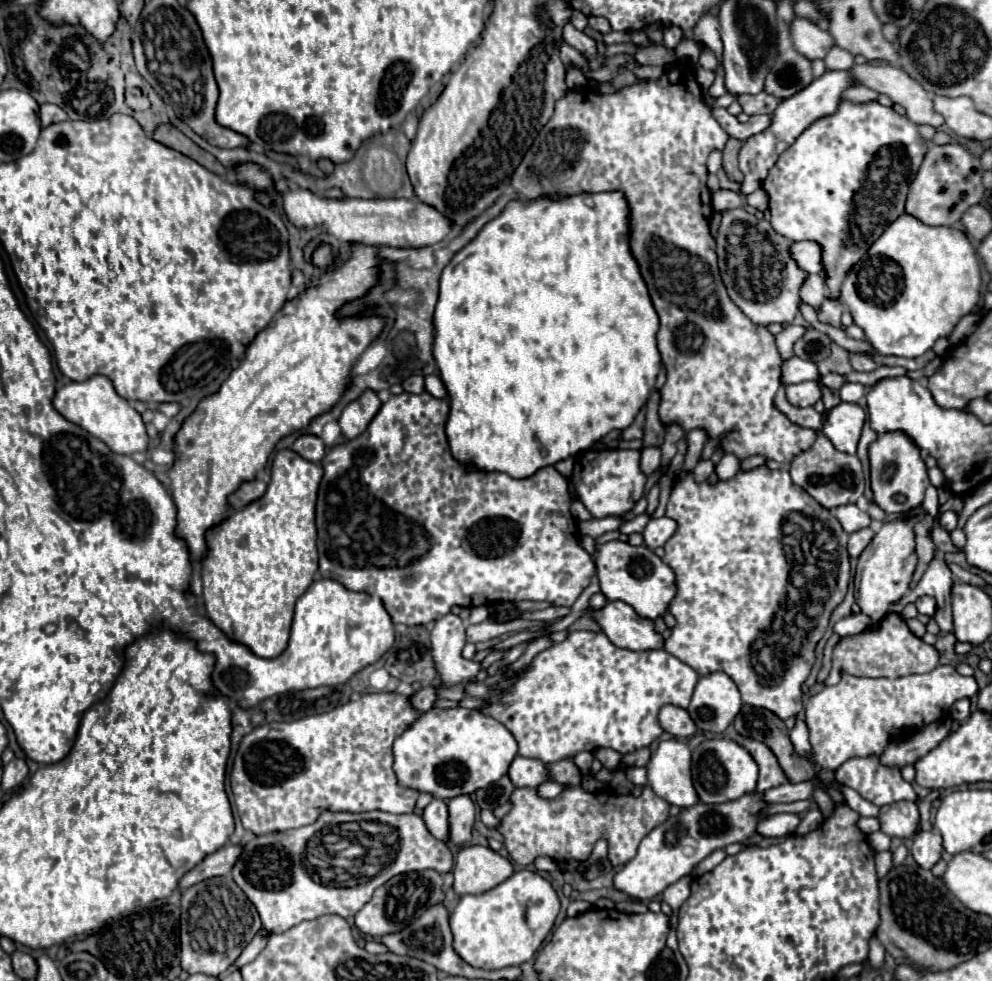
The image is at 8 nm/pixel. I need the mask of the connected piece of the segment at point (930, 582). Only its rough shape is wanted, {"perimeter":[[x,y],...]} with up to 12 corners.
{"perimeter":[[932,558],[918,586],[893,603],[901,614],[922,595],[938,600],[936,622],[952,632],[952,578],[942,558]]}

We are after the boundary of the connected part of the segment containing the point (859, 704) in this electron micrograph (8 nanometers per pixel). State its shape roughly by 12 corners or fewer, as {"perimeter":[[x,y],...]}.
{"perimeter":[[952,666],[844,674],[804,708],[814,760],[878,756],[942,720],[976,680]]}

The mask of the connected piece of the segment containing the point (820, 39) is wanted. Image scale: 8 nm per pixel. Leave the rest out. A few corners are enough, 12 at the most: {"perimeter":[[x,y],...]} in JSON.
{"perimeter":[[808,18],[792,20],[794,48],[808,60],[834,46],[830,32]]}

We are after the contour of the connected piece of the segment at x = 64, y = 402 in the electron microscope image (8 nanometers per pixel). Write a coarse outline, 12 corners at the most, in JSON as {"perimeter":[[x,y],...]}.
{"perimeter":[[96,374],[56,390],[66,420],[118,454],[146,452],[140,414]]}

